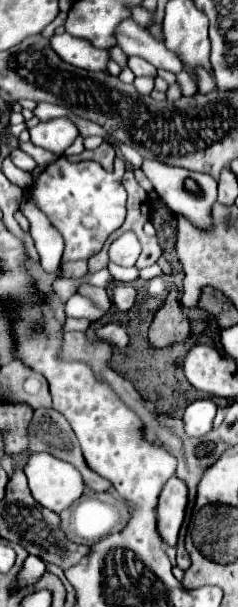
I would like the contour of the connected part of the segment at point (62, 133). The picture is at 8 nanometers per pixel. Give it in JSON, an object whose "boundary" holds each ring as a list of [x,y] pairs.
{"boundary":[[[53,118],[47,122],[39,122],[35,128],[29,128],[29,134],[35,146],[41,146],[55,154],[63,154],[79,136],[79,130],[69,118]]]}

